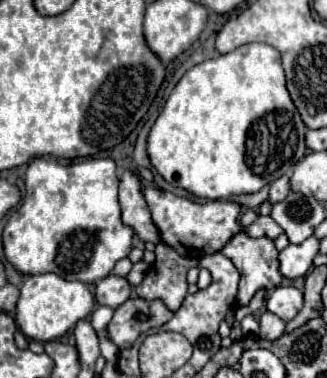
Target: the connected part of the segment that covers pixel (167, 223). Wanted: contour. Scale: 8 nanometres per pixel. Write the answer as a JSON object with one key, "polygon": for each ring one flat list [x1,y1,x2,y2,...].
{"polygon":[[147,186,143,190,143,196,149,204,151,216,155,226,161,232,161,238,165,244,175,248,181,256,201,258,205,254,219,252,235,234,241,232,239,226,239,212,241,206,231,200,209,200,209,202,191,202,189,198,175,196,165,190,157,190,153,186]]}

